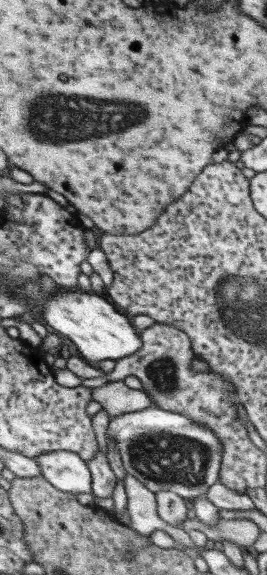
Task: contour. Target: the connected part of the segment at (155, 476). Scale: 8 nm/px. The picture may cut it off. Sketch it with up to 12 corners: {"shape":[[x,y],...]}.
{"shape":[[155,406],[110,418],[126,472],[195,500],[220,480],[214,430]]}

